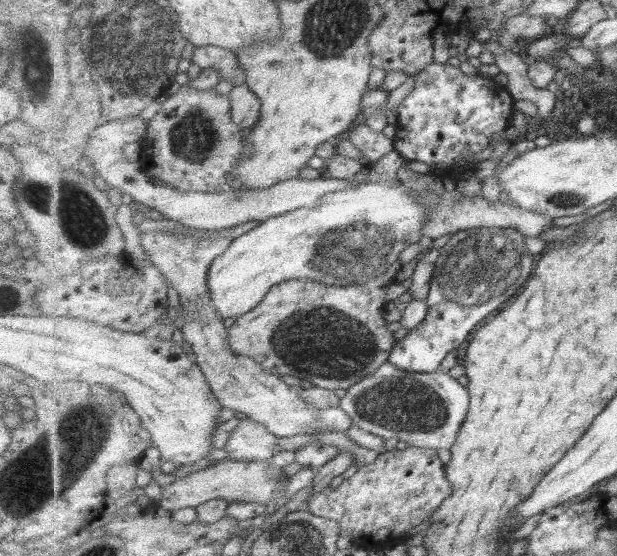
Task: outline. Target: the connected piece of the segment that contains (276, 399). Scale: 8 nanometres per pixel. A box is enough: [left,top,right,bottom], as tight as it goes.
[141,231,353,437]

